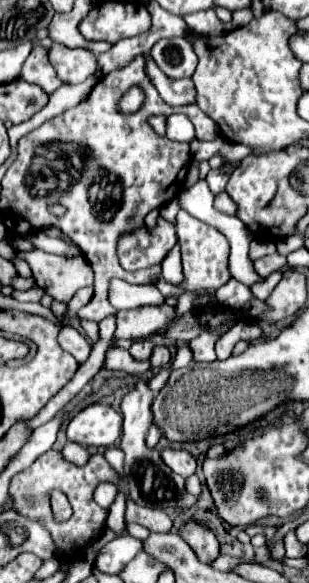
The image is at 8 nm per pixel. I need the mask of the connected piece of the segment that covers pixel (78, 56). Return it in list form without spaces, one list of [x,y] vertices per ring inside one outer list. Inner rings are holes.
[[[57,44],[57,50],[49,50],[49,60],[57,76],[69,84],[81,84],[97,70],[97,56],[87,48],[67,48]]]

